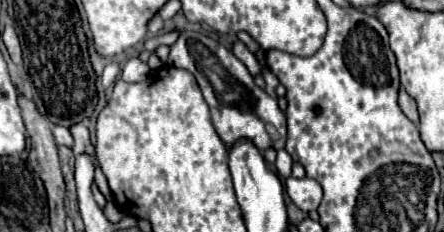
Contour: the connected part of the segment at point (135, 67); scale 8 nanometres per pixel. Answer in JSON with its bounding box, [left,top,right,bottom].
[121,57,149,83]

